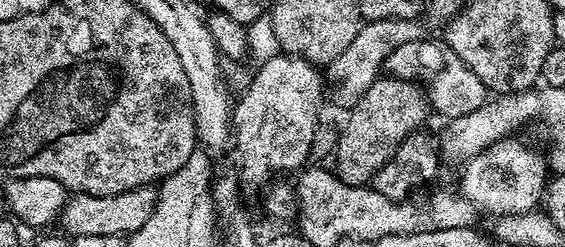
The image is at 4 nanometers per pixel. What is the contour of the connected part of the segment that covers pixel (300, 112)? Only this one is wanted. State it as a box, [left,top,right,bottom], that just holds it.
[231,52,325,193]

